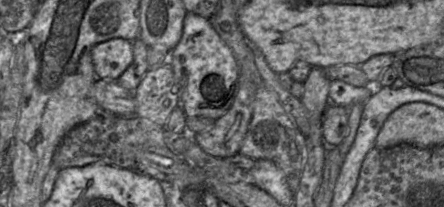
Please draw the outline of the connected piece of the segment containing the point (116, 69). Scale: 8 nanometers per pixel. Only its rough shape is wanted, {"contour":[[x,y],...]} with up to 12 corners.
{"contour":[[132,42],[97,43],[91,58],[97,78],[118,80],[133,61]]}

